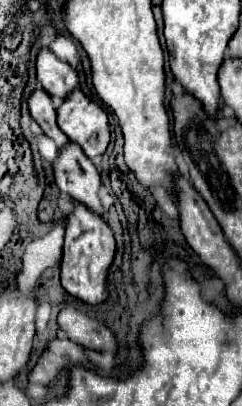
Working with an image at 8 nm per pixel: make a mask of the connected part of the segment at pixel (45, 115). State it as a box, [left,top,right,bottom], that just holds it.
[28,90,68,148]

